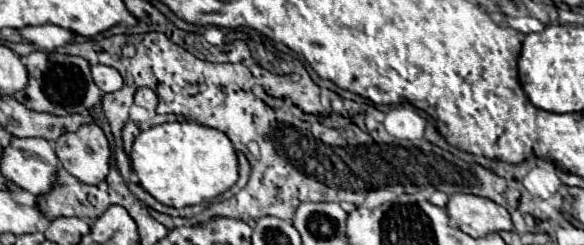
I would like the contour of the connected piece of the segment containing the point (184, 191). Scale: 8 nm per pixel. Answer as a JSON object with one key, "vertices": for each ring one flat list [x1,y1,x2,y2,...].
{"vertices":[[174,121,174,123,162,123,156,127,150,127,142,131,134,139,134,147,130,153,132,169,140,177,140,185,160,203,168,207,186,207,196,205,202,201,210,201,216,195,228,191,238,181,238,159,236,149,232,141,218,129,194,123,194,121]]}

